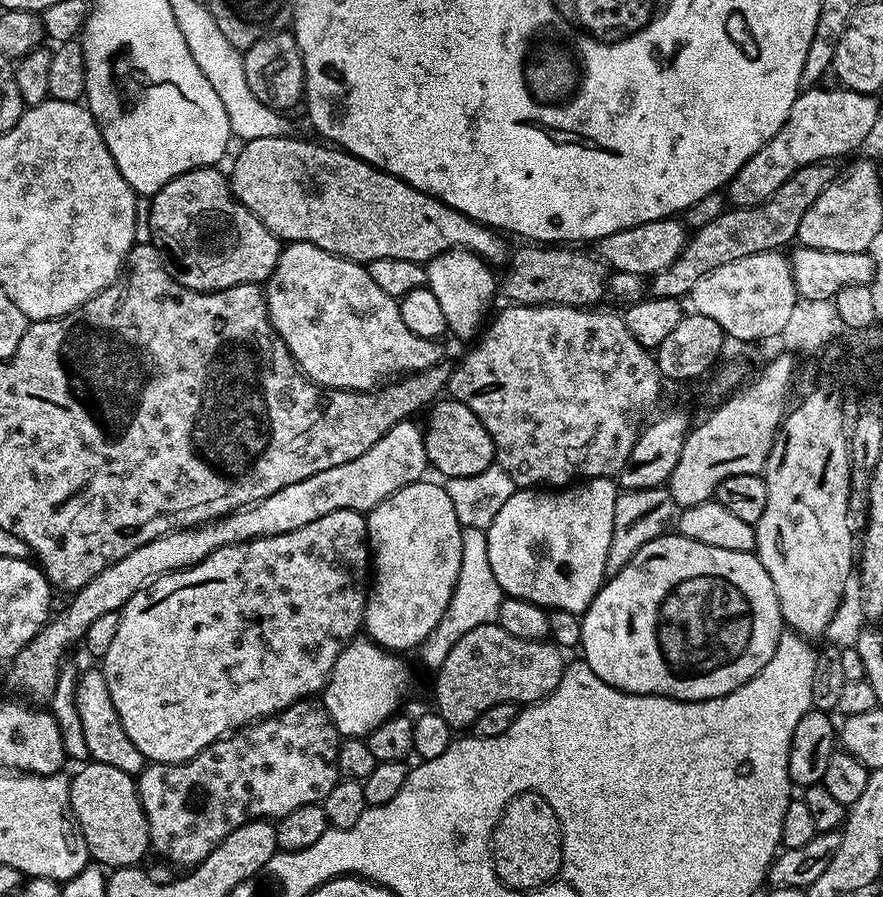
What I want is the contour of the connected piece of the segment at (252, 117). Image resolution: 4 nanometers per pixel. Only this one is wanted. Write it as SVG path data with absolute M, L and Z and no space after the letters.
M241 49L232 52L190 52L198 70L206 74L210 86L222 101L226 110L226 118L230 118L230 130L233 137L240 142L247 142L254 138L278 138L289 135L293 131L292 124L287 120L283 111L266 106L254 98L254 90L250 90L250 82L246 82L246 70Z

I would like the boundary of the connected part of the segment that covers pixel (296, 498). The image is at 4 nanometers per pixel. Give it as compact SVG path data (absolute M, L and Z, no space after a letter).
M415 419L398 422L398 426L382 434L382 438L378 438L378 442L374 442L366 454L354 458L354 462L342 462L342 466L310 474L310 478L282 486L282 490L270 494L270 498L262 498L257 504L249 504L246 508L239 508L236 512L211 520L209 524L200 524L197 528L179 528L176 532L154 538L154 542L146 542L146 546L138 546L138 550L130 550L126 558L114 562L89 584L79 588L69 599L72 601L65 606L64 613L61 616L53 615L43 630L14 657L10 664L12 669L8 672L8 684L16 691L13 693L23 694L32 702L51 701L60 666L66 660L64 651L71 644L79 645L83 641L90 622L102 618L102 614L119 612L130 597L148 587L159 576L194 566L214 554L214 550L222 550L247 540L261 540L264 536L286 534L290 530L310 526L310 522L318 522L318 518L338 510L367 514L387 496L393 496L411 484L420 483L425 479L427 472L424 471L429 471L430 465L424 433L421 425L416 423Z

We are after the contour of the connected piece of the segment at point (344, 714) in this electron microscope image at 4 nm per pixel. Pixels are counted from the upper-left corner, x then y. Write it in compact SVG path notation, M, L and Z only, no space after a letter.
M351 640L338 654L334 670L330 670L328 685L323 690L327 719L344 738L366 738L386 718L401 711L400 703L412 688L412 672L392 652L379 648L372 640Z

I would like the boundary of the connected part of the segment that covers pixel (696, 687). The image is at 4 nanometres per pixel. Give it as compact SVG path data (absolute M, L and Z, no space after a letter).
M665 534L646 542L646 546L642 546L642 550L638 550L638 554L634 554L634 558L630 558L630 562L626 562L618 574L607 577L592 605L583 612L580 625L582 658L590 670L602 678L602 682L614 686L619 692L633 692L639 696L669 696L672 700L709 700L738 690L738 686L750 682L750 678L754 678L754 674L758 674L758 670L762 670L762 666L774 658L780 633L786 628L774 582L770 582L770 574L762 566L759 556L738 550L718 550L718 546L702 546L702 542L694 542L679 534Z

